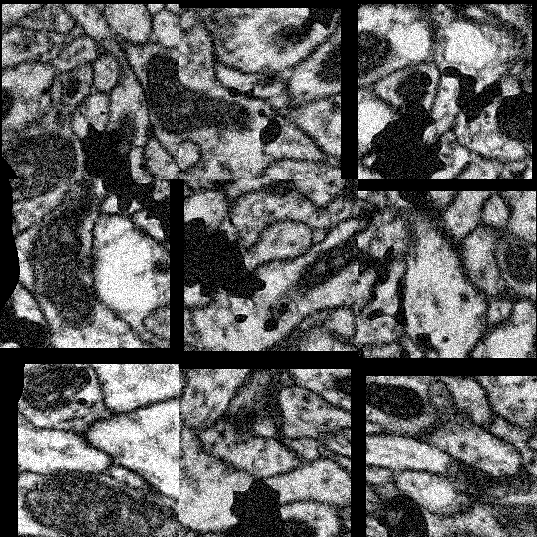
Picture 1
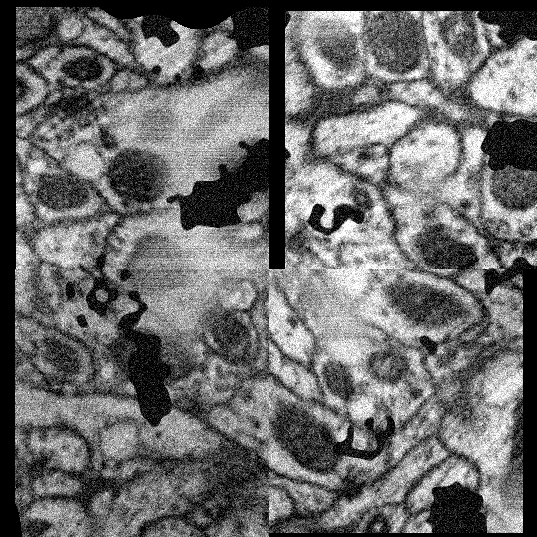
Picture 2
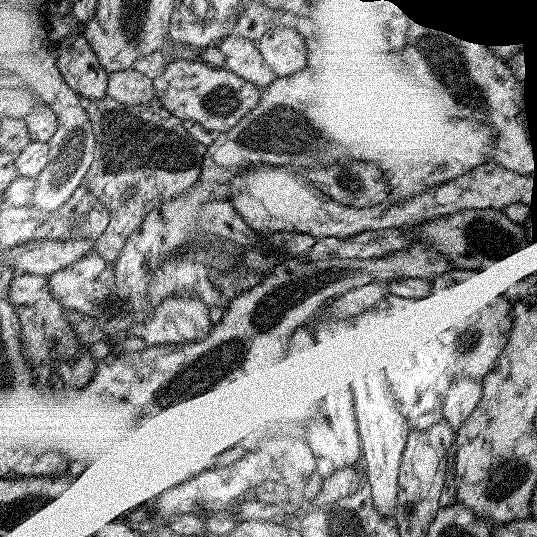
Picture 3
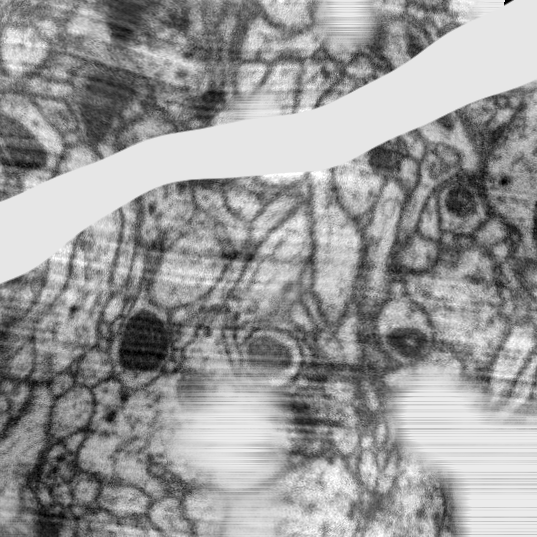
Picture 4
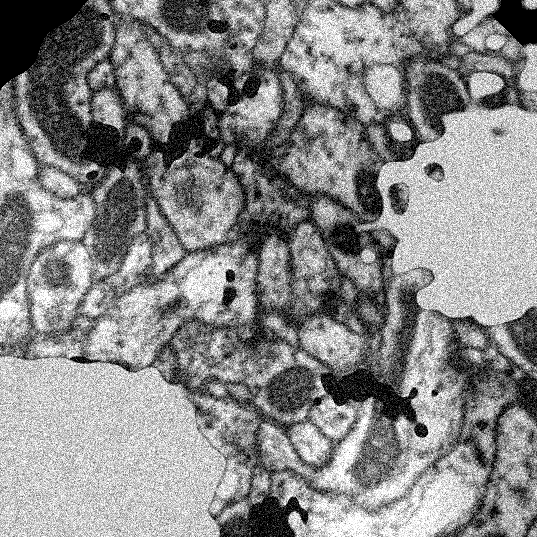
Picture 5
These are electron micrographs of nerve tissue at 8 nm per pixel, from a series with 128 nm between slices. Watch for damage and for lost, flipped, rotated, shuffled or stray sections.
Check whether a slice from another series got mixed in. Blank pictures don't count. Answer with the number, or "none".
4

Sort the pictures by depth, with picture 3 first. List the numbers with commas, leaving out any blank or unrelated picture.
3, 1, 5, 2

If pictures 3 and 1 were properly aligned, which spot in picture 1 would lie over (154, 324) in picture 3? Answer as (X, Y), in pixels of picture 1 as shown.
(250, 240)

